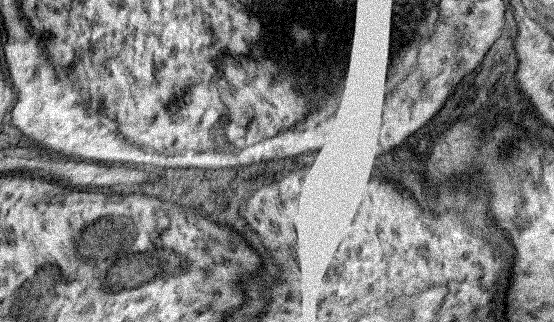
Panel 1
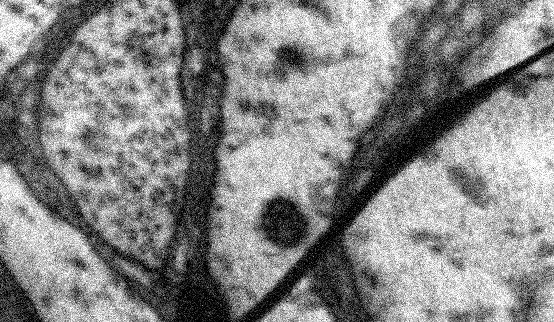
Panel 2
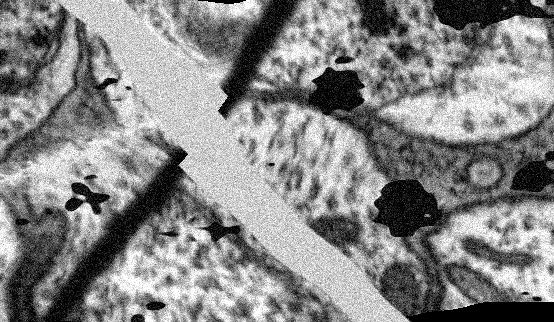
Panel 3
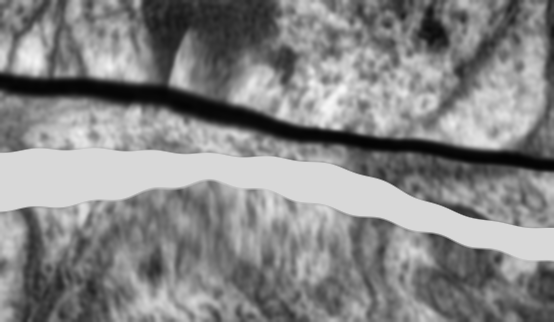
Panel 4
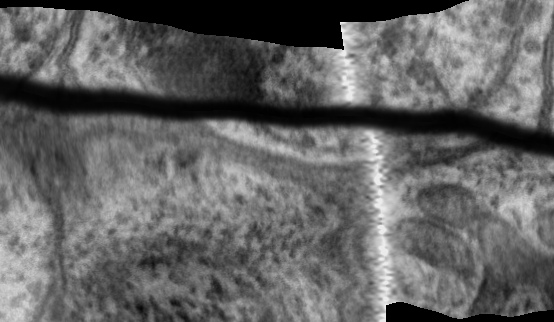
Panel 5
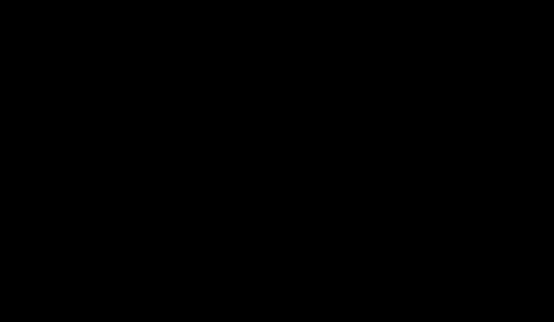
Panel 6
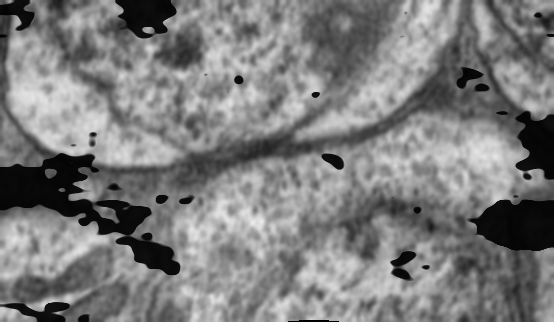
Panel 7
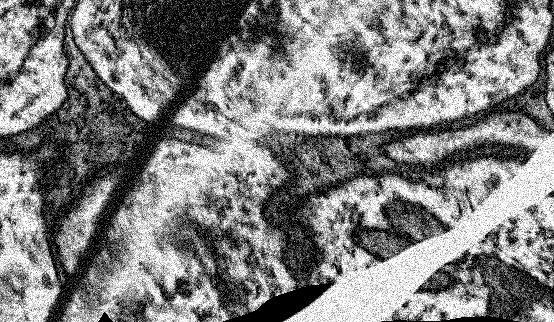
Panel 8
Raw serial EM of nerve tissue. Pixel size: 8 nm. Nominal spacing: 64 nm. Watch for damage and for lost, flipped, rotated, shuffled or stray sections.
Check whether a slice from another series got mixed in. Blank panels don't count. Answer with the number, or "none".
2

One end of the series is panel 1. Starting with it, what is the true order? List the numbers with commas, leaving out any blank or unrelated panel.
1, 8, 5, 4, 7, 3

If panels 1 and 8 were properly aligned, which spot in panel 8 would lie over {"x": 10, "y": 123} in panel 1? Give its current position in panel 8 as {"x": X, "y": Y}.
{"x": 535, "y": 82}

